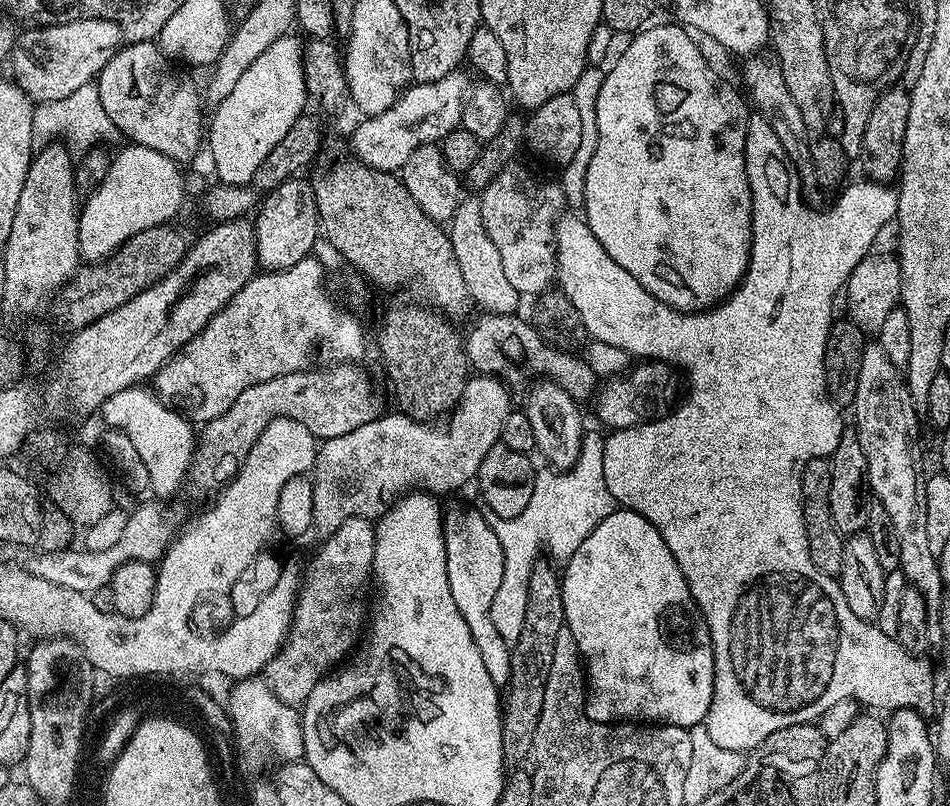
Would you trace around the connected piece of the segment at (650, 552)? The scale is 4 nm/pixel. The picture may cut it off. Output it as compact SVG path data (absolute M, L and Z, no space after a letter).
M617 507L598 526L594 526L594 534L574 550L574 554L563 565L562 579L560 582L562 590L562 606L564 607L564 622L574 634L574 642L578 642L581 661L586 669L586 703L585 714L600 724L611 724L617 718L636 718L632 716L648 715L652 722L660 724L673 724L679 728L692 728L696 724L703 724L708 719L710 702L714 694L714 654L712 653L712 639L708 633L708 627L704 616L698 610L694 598L690 594L690 586L678 570L678 562L674 562L674 554L670 554L670 546L658 534L658 530L642 514L631 512L628 508Z

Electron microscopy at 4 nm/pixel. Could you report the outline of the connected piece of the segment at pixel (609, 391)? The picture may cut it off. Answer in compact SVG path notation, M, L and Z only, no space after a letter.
M663 360L637 364L640 364L637 368L629 367L626 374L617 374L605 379L599 385L598 399L595 401L595 404L597 403L596 416L608 427L608 430L633 428L635 424L646 424L649 420L661 420L681 399L682 380L672 365L665 364Z

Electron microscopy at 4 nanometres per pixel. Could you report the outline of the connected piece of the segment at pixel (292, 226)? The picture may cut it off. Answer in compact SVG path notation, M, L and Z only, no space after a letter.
M293 178L282 182L259 201L258 211L254 216L254 227L256 262L261 269L270 272L286 270L302 262L302 258L313 255L318 233L321 231L316 190L311 183L307 184L300 179L304 178Z

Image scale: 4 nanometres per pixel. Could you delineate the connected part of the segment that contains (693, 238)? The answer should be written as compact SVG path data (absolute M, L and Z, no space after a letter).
M653 23L635 33L629 39L632 41L625 46L624 53L613 62L612 69L608 68L604 73L597 100L598 140L584 179L582 215L606 254L610 254L610 258L614 258L614 262L618 262L622 270L630 270L630 274L634 274L640 285L650 294L654 294L654 298L682 313L703 312L705 308L714 308L721 300L727 300L740 285L740 280L748 269L752 249L752 195L750 182L746 178L744 151L750 108L738 88L736 93L735 86L727 84L712 69L712 64L704 57L703 50L692 41L693 33L679 23L671 23Z

